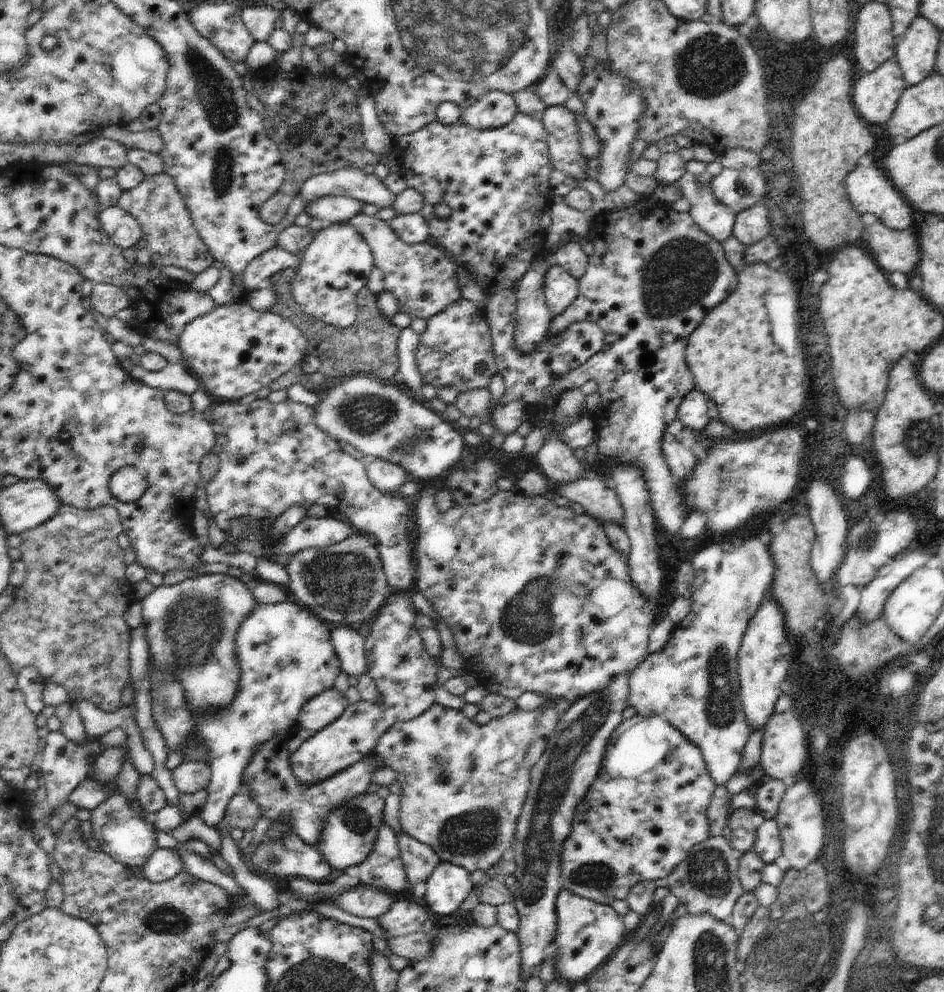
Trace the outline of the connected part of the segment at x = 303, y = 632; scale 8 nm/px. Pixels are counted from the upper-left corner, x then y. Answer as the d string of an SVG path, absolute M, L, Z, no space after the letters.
M293 602L257 604L235 632L235 660L241 676L233 702L213 714L193 716L193 732L199 744L205 744L211 770L211 782L205 788L207 800L197 816L213 828L223 820L227 804L239 790L243 772L261 744L295 730L301 708L333 688L341 672L327 622Z

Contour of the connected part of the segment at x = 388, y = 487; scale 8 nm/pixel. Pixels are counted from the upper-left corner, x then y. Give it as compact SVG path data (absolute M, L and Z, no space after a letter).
M367 460L367 478L373 484L373 488L377 488L383 494L399 494L403 484L405 484L405 476L407 472L403 472L403 468L399 468L397 464L391 464L387 460Z

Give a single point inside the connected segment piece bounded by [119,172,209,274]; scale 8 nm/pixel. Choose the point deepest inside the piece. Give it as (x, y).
(170, 236)

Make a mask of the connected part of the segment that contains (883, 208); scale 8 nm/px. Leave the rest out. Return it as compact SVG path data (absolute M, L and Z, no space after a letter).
M855 166L847 178L845 178L845 188L847 188L847 198L851 202L851 206L861 214L875 214L887 228L891 230L907 230L907 226L911 224L911 206L909 202L897 192L897 188L893 186L893 182L887 178L887 174L883 170L877 170L875 166Z

